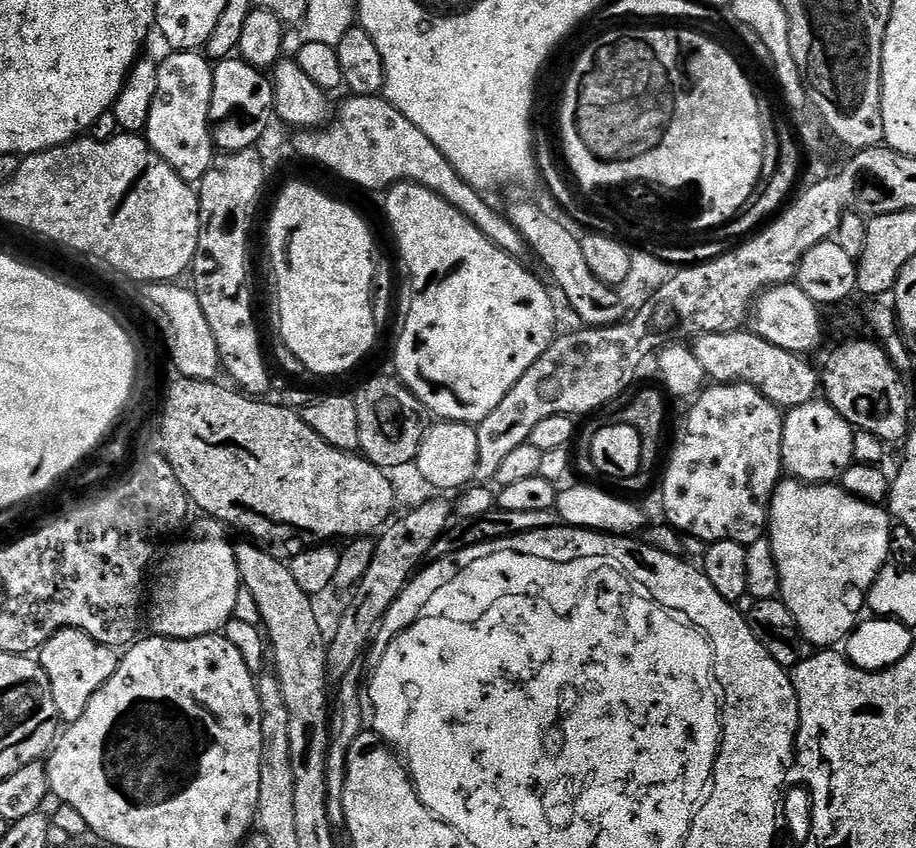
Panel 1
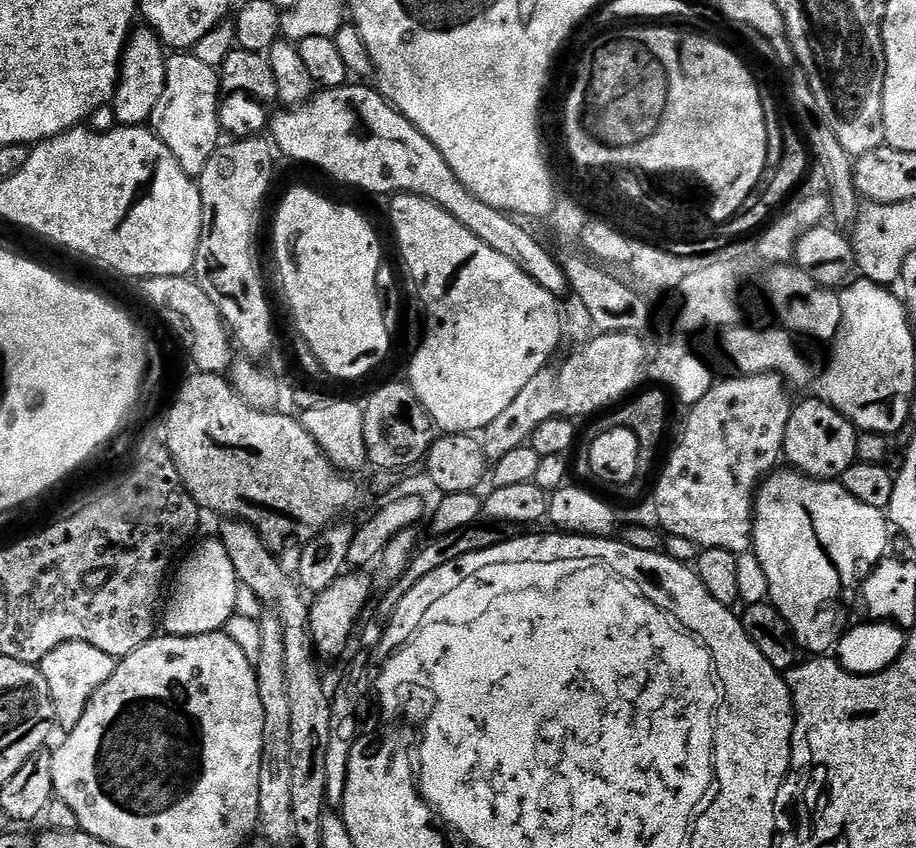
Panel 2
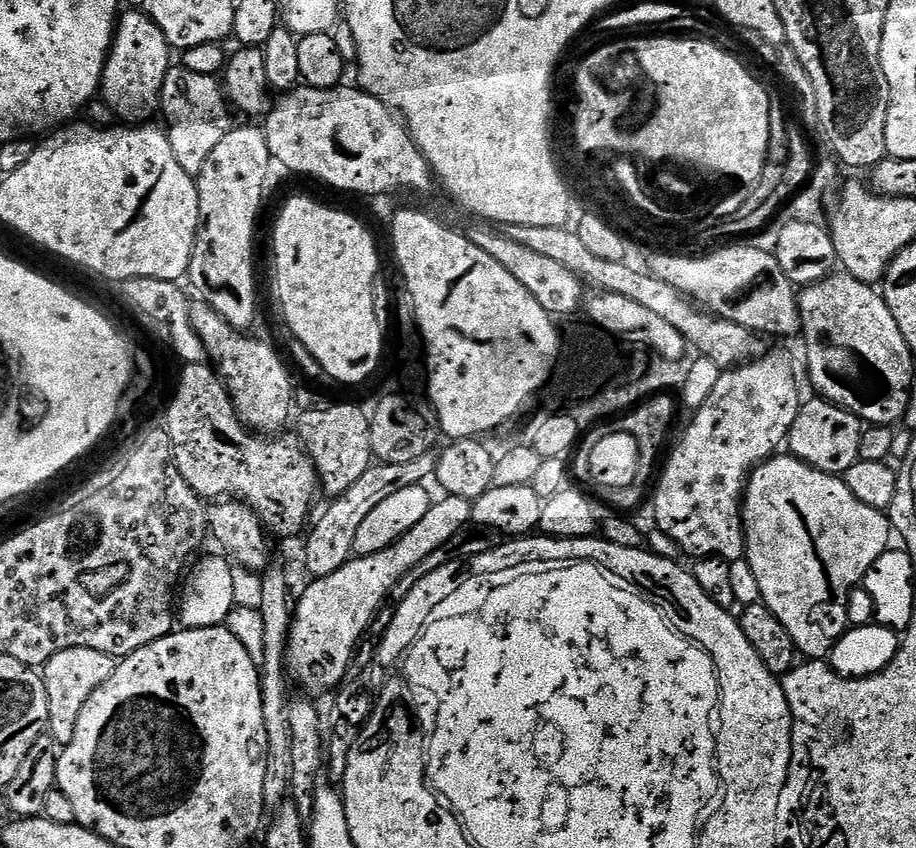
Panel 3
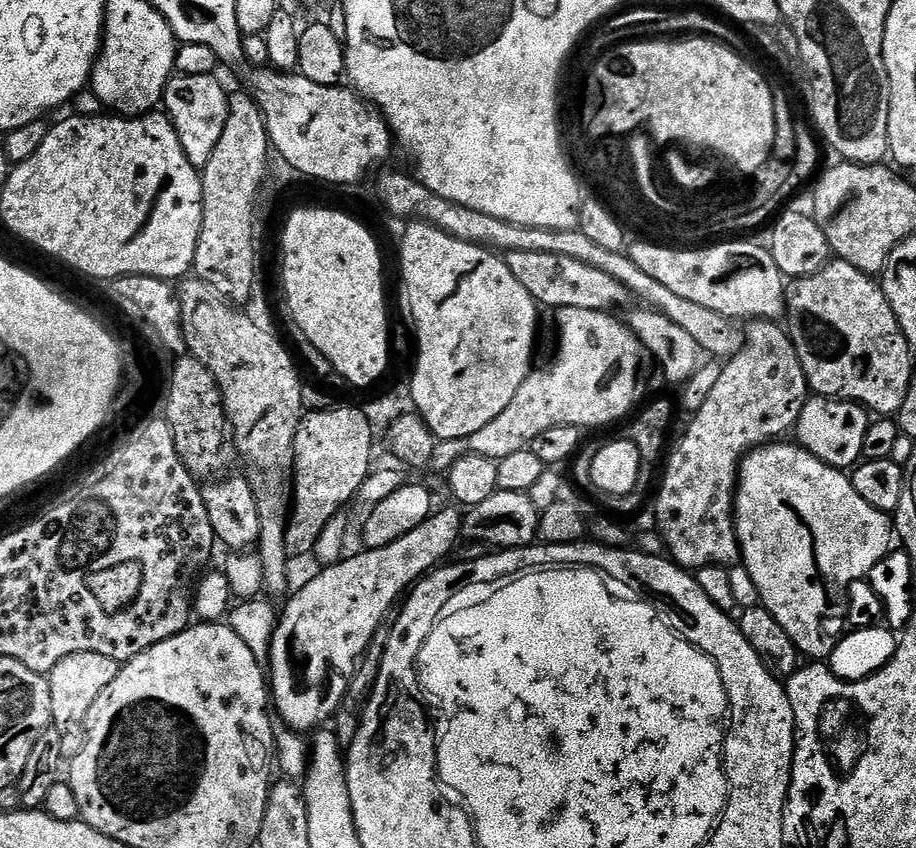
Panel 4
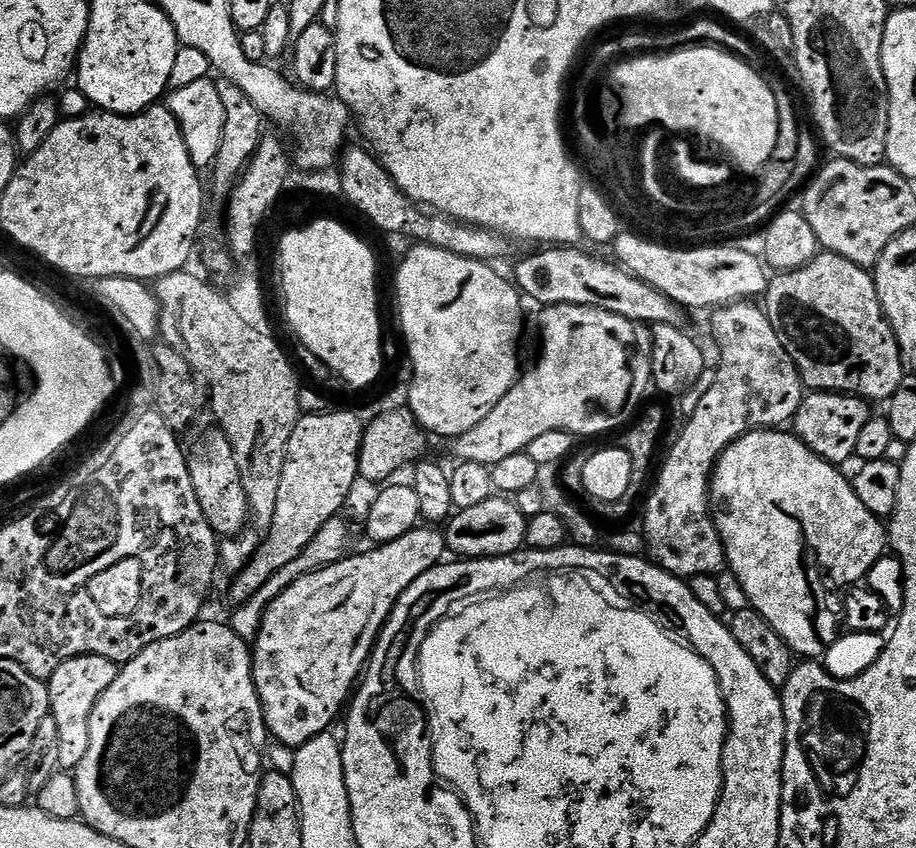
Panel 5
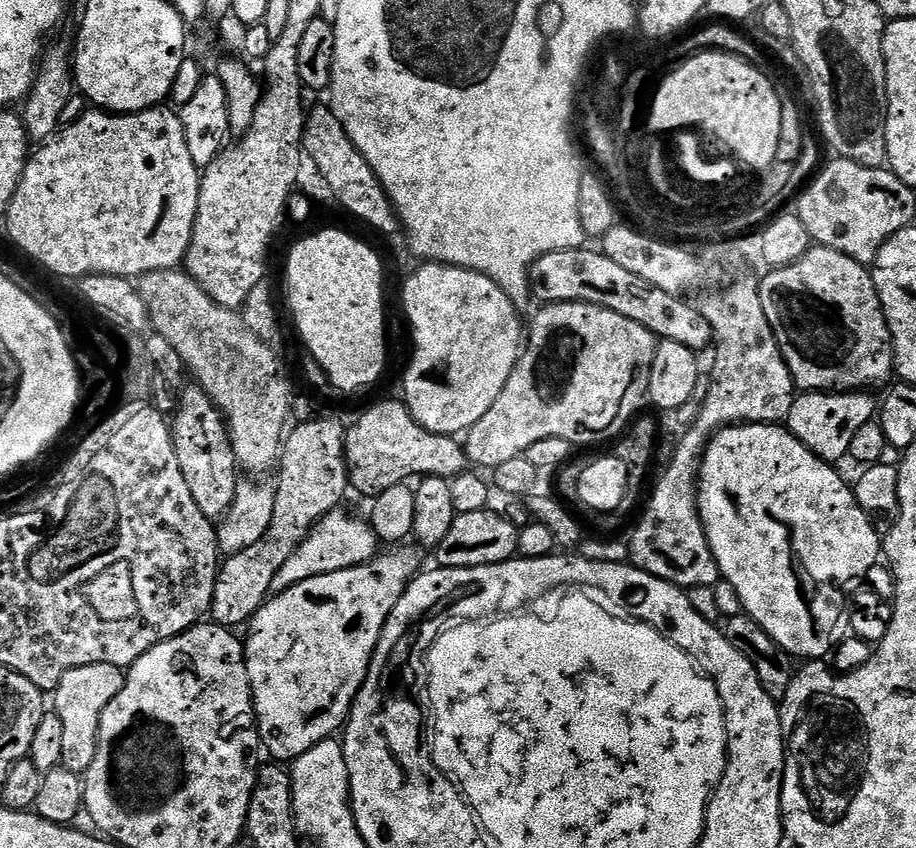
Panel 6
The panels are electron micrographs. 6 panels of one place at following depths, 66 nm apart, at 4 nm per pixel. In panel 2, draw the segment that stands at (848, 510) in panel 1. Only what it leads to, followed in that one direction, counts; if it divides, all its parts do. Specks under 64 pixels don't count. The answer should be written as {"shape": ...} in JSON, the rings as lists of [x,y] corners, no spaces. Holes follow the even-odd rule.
{"shape":[[[795,470],[780,471],[773,471],[756,493],[752,546],[769,582],[767,599],[786,618],[797,645],[808,654],[828,654],[850,628],[848,611],[864,581],[889,551],[890,524],[881,509],[858,502],[839,482],[814,480]]]}

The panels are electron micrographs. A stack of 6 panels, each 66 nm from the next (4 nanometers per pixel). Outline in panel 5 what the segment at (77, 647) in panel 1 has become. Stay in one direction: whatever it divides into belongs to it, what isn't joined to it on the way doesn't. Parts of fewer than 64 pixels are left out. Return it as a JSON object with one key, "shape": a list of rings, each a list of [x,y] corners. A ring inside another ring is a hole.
{"shape":[[[75,656],[58,666],[52,677],[46,681],[48,686],[48,706],[54,722],[58,722],[58,762],[64,770],[74,770],[86,758],[86,750],[90,750],[90,714],[94,714],[94,706],[114,678],[118,678],[121,665],[110,658],[101,656]]]}

